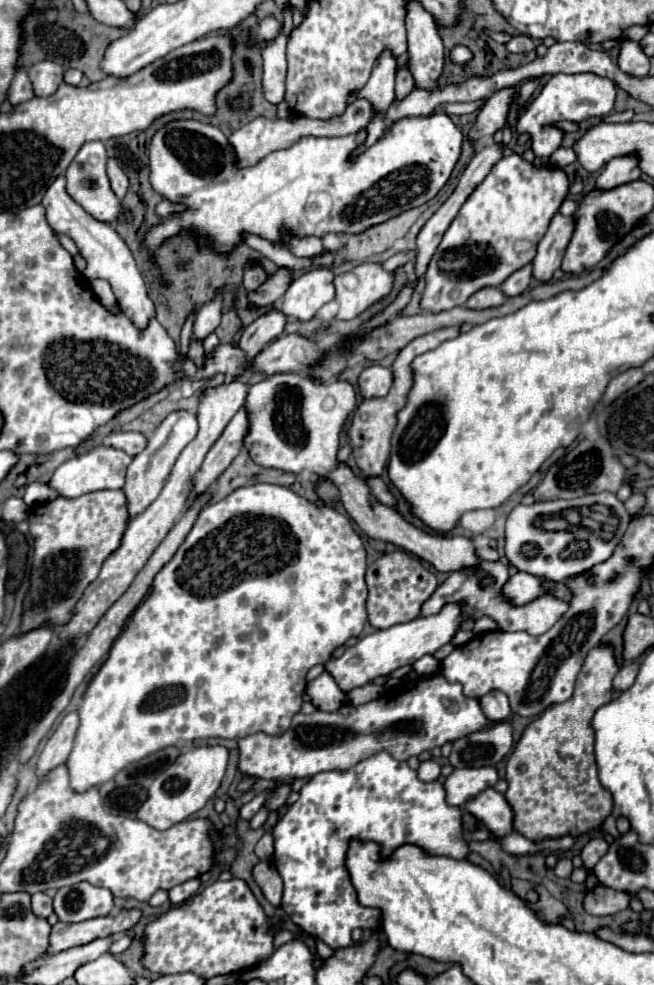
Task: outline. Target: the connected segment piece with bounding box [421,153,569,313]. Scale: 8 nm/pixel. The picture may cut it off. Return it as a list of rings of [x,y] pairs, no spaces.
[[[511,153],[497,161],[489,175],[475,187],[475,191],[467,197],[463,207],[459,209],[457,217],[451,221],[449,229],[439,243],[429,269],[425,273],[425,291],[421,297],[421,307],[433,313],[453,309],[463,305],[473,293],[485,287],[499,287],[511,273],[529,265],[537,253],[537,243],[543,239],[545,231],[553,215],[559,211],[561,203],[569,193],[569,177],[561,167],[545,165],[535,167],[533,163],[525,161],[521,155]]]

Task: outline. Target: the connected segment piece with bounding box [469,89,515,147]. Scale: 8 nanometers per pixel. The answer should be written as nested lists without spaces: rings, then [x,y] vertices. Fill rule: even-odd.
[[[501,89],[493,97],[487,99],[487,103],[483,105],[483,109],[477,115],[475,125],[469,131],[469,141],[473,147],[477,145],[477,141],[481,137],[493,135],[495,131],[499,131],[505,125],[513,97],[515,97],[513,89]]]

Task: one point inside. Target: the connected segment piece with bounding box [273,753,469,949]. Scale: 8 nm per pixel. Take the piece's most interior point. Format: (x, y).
(390, 806)

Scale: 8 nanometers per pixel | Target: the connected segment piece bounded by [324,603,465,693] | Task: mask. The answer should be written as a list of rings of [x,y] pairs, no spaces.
[[[447,603],[441,607],[441,611],[437,615],[417,617],[413,621],[399,623],[399,625],[393,625],[389,629],[379,629],[379,631],[363,637],[361,641],[357,641],[357,645],[347,649],[339,659],[327,661],[324,664],[325,669],[333,675],[337,685],[347,693],[355,687],[361,687],[361,685],[373,681],[375,677],[385,677],[399,667],[411,665],[413,661],[417,661],[425,653],[435,653],[445,643],[451,643],[451,639],[455,637],[455,633],[459,631],[463,621],[465,621],[463,605],[461,603]]]

